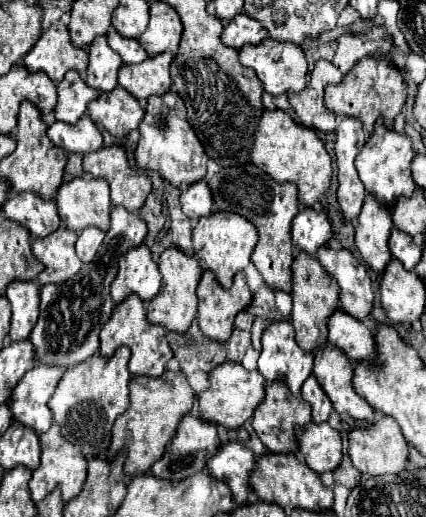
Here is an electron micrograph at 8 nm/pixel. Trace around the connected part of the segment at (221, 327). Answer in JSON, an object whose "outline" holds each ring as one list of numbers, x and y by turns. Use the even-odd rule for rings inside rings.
{"outline":[[206,270,198,284,198,322,200,330,212,340,228,340,234,328,234,318,238,312,250,306,252,292,246,284,244,272,234,276,232,288,222,288,214,272]]}

